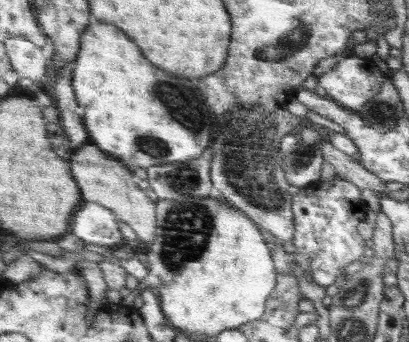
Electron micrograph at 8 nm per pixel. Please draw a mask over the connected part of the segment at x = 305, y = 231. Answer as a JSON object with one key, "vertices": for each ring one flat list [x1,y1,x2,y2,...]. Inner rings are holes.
{"vertices":[[335,175,333,179,309,184,294,197,296,231,293,245,309,257,311,281,327,288,345,272,345,268,361,259,365,253,365,241,357,233,357,224,365,219,365,213,359,211,362,193,354,182,347,182]]}

